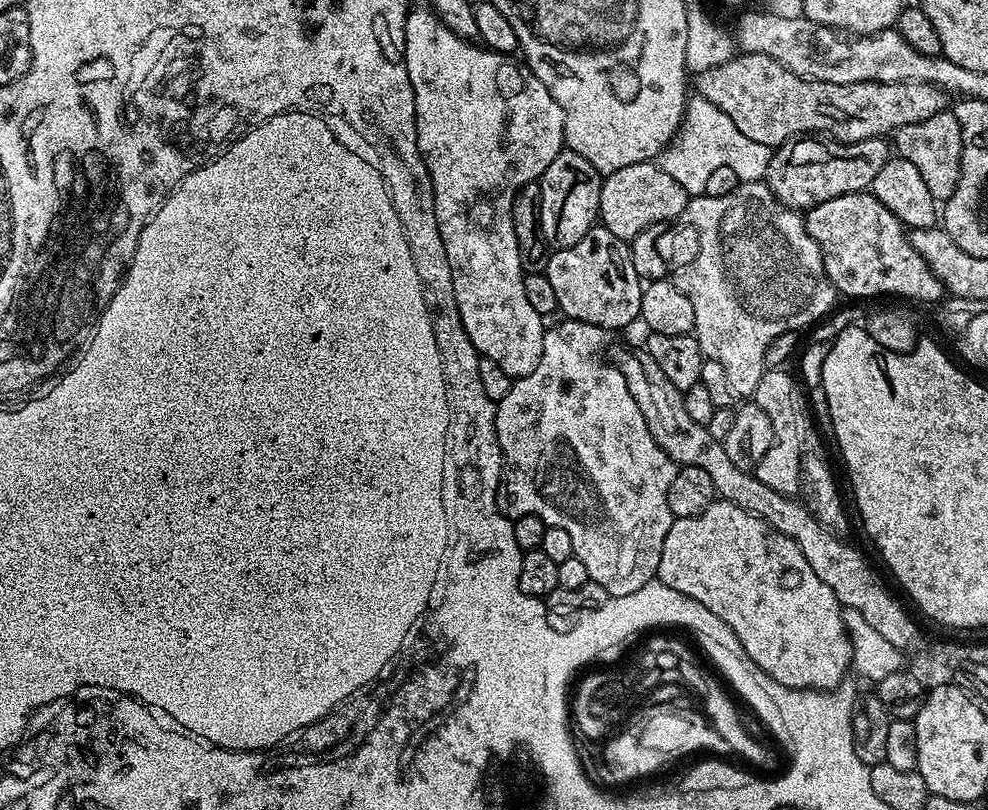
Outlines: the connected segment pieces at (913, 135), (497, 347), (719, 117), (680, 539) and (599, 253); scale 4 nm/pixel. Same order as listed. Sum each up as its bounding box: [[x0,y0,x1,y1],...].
[[894,110,962,202],[404,6,565,378],[658,94,772,197],[656,498,854,690],[546,226,644,330]]

